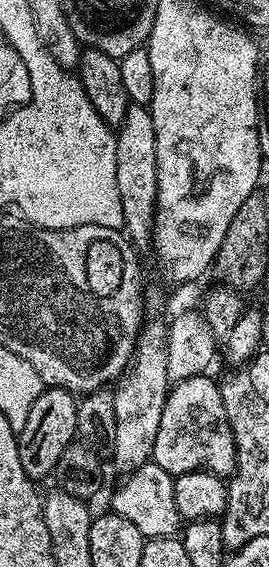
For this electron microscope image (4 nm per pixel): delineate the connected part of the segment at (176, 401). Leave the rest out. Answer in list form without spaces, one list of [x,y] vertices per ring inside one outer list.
[[[192,374],[176,383],[162,410],[161,426],[154,440],[152,461],[172,475],[209,467],[214,475],[228,477],[237,470],[237,450],[228,408],[223,402],[220,383],[209,374]]]

